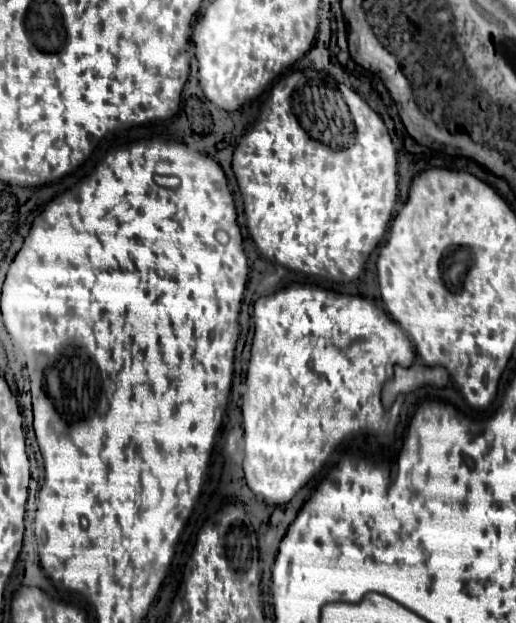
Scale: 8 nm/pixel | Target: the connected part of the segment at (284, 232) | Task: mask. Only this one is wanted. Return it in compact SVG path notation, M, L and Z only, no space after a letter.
M289 72L281 77L276 80L278 83L262 109L262 121L254 123L234 149L232 169L244 197L248 233L262 256L280 263L286 269L324 277L334 283L354 281L362 273L370 253L384 239L392 219L398 197L397 151L380 115L374 113L352 89L342 89L342 95L346 97L346 105L356 123L354 145L340 151L310 139L298 125L298 119L290 107L290 95L302 75Z

